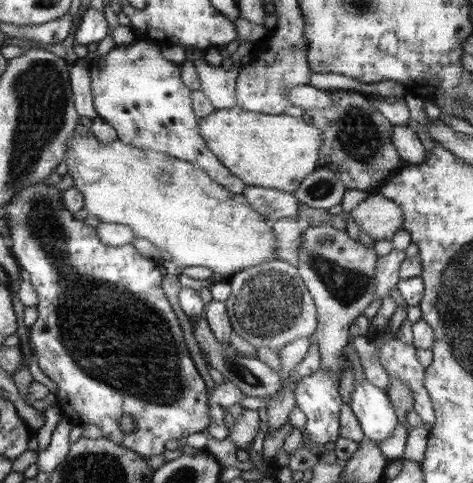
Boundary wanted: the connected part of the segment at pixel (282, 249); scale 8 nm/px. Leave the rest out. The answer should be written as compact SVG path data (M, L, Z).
M293 216L271 222L271 226L277 239L276 259L298 267L298 249L302 242L302 233L308 224Z

